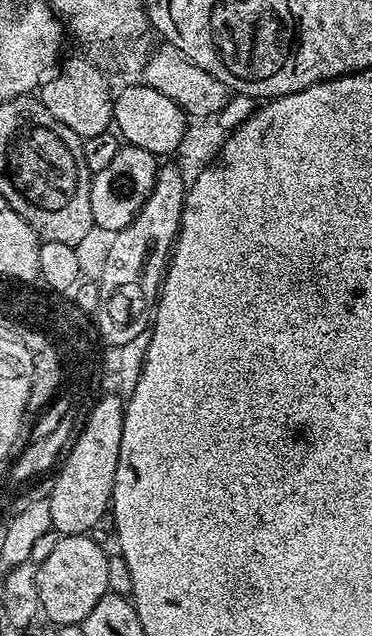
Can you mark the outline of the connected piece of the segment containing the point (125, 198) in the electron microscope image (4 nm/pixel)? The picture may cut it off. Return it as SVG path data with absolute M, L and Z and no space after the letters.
M124 144L117 151L113 163L109 163L105 171L94 174L91 178L91 202L96 226L114 233L124 229L139 214L141 207L149 199L155 187L159 167L160 162L156 154L145 151L141 147Z

